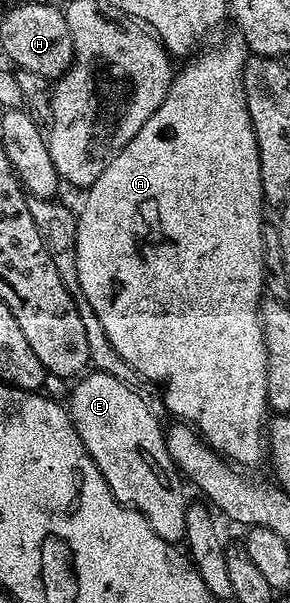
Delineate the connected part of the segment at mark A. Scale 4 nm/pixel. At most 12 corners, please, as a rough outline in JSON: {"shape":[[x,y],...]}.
{"shape":[[236,31],[84,190],[111,347],[267,457],[261,160]]}

